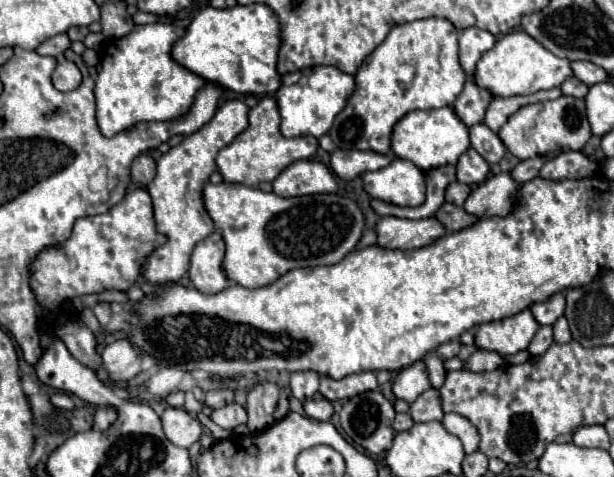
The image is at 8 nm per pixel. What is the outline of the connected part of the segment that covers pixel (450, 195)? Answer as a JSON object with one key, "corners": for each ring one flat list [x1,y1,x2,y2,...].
{"corners":[[453,181,453,185,449,185,449,189,445,191,445,201,461,207,465,203,465,199,469,197,469,193,471,193,471,187,469,185,459,183,459,181]]}

